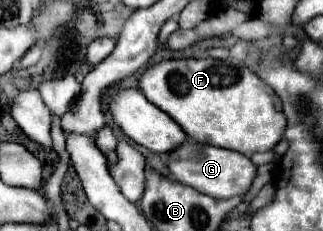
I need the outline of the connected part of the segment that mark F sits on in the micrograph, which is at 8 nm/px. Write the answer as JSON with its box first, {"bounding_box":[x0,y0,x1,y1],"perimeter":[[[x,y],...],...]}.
{"bounding_box":[139,58,285,156],"perimeter":[[[213,58],[161,60],[143,70],[143,74],[139,76],[139,90],[151,104],[169,114],[183,128],[189,140],[199,144],[231,148],[235,152],[251,156],[253,152],[271,150],[285,132],[285,114],[281,112],[281,102],[277,94],[255,72],[245,66],[233,66],[229,62],[219,62]]]}

